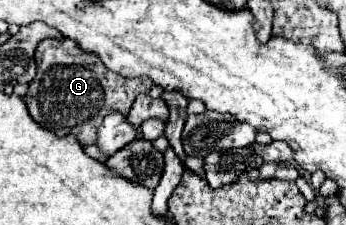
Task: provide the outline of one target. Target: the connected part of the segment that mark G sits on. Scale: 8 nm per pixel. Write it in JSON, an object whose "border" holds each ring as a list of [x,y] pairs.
{"border":[[[43,39],[35,49],[37,75],[29,83],[29,93],[25,95],[31,117],[59,137],[73,133],[81,145],[97,143],[97,129],[103,117],[113,111],[127,115],[135,97],[139,93],[149,93],[153,87],[146,76],[121,77],[99,61],[101,59],[95,55],[79,51],[71,39]]]}

